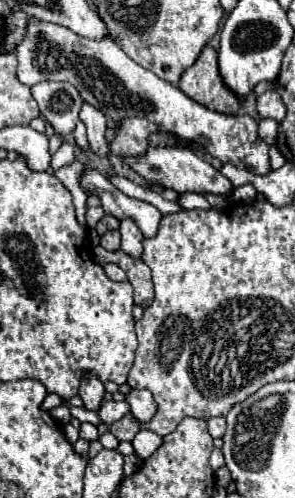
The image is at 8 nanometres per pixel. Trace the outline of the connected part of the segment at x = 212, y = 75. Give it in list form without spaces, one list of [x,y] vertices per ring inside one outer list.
[[[205,46],[191,68],[187,68],[179,80],[179,88],[195,102],[217,108],[223,114],[237,114],[241,98],[223,82],[217,66],[217,50]]]

